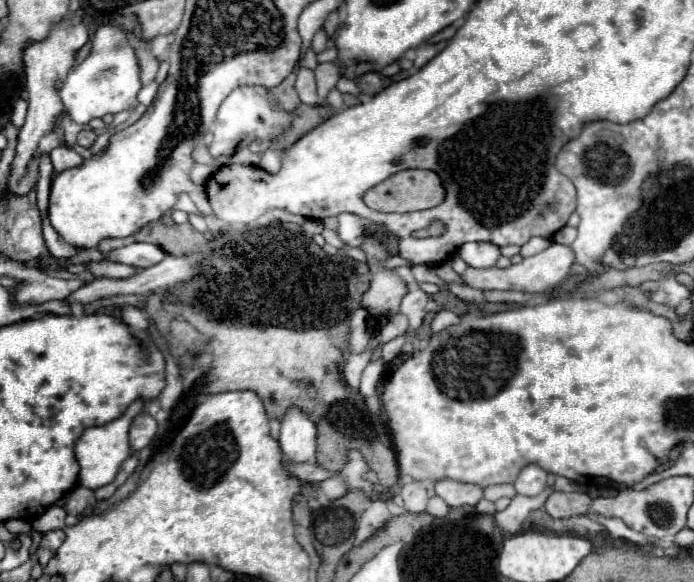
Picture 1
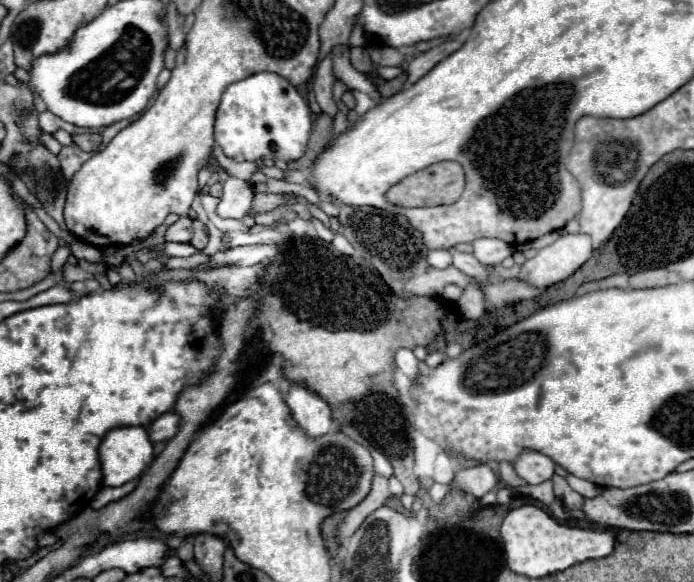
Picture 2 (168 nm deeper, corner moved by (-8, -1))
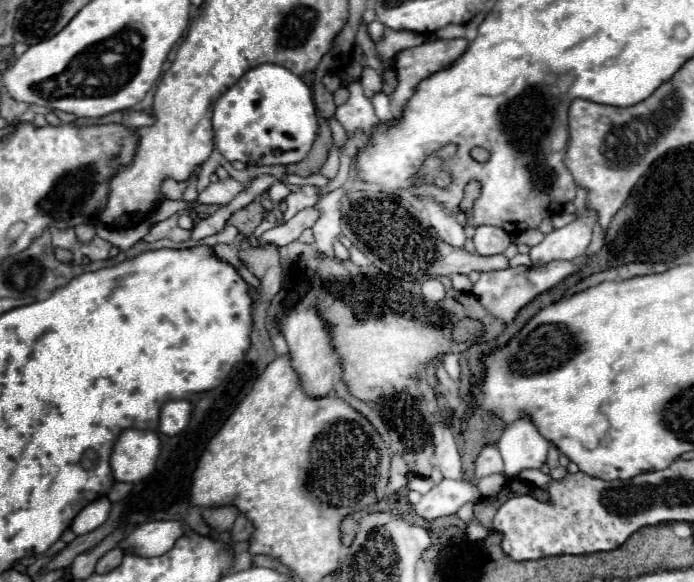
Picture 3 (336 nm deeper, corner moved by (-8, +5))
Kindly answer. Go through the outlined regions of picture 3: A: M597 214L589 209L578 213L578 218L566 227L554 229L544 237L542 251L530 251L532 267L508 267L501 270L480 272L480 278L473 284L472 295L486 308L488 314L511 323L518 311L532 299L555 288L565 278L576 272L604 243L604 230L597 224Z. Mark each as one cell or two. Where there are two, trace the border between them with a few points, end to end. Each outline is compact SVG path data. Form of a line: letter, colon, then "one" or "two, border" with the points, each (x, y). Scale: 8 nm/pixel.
A: two, border (596, 223), (592, 227), (592, 238), (582, 256), (570, 261), (556, 260), (533, 266)

